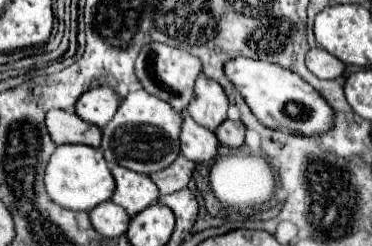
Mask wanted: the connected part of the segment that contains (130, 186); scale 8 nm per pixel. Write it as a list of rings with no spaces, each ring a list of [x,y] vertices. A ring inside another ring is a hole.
[[[120,165],[112,167],[112,175],[116,179],[116,191],[112,195],[112,201],[124,207],[130,217],[158,201],[160,191],[148,175],[128,171]]]

